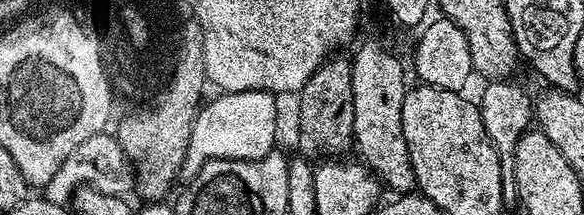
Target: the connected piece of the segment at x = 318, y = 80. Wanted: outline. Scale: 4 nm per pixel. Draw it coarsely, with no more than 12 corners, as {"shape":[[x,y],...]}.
{"shape":[[331,55],[307,79],[297,141],[310,159],[353,145],[353,62]]}

